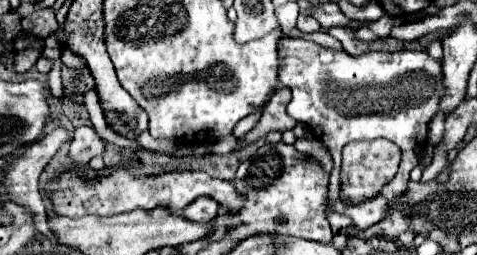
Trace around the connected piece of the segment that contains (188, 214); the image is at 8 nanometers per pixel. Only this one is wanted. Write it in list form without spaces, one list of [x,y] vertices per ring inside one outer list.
[[[197,198],[197,202],[191,202],[189,206],[185,206],[185,210],[181,210],[181,216],[185,220],[203,224],[217,216],[217,208],[219,204],[213,202],[213,198]]]

